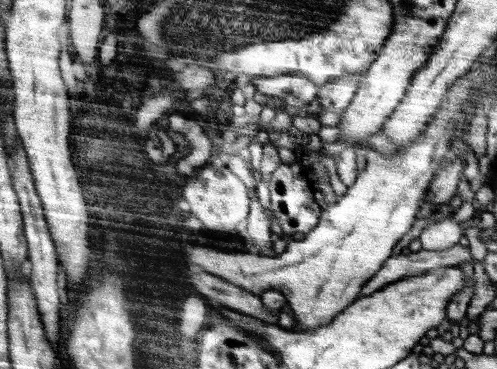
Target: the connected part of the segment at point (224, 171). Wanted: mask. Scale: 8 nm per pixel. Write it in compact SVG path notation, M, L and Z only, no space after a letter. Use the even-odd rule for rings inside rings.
M209 163L200 168L200 176L190 180L186 186L184 198L189 201L191 211L207 226L208 232L225 232L234 234L238 222L244 222L250 212L250 196L246 192L246 187L242 180L234 174L231 168L216 168Z

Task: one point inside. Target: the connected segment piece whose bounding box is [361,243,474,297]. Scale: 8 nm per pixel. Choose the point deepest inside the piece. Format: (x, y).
(406, 264)

